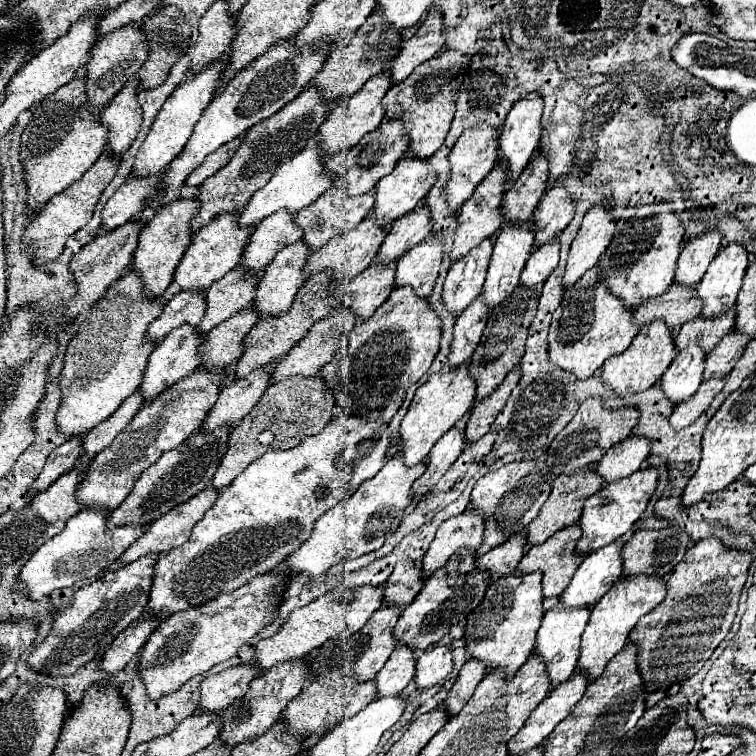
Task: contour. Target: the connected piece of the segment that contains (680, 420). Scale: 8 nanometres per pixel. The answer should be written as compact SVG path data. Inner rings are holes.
M726 377L704 381L688 401L680 403L674 409L674 413L670 415L670 427L672 429L684 429L684 427L692 425L706 411L706 407L712 403L712 399L722 391L724 383L726 383Z

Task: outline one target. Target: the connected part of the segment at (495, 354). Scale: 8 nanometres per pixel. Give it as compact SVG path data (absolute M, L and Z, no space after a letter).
M516 287L516 291L512 295L508 295L508 299L500 307L496 307L496 311L490 313L486 329L482 333L482 341L478 343L472 359L468 361L468 373L476 381L474 405L482 403L522 359L528 327L536 313L536 301L538 301L538 291L526 289L526 287Z

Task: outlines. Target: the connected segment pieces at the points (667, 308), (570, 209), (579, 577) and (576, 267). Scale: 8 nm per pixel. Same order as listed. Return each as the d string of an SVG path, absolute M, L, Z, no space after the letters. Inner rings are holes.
M668 287L668 291L658 297L642 303L634 311L634 323L636 325L648 325L656 319L664 319L668 329L676 333L684 323L700 315L700 301L696 297L696 289L684 289L684 287Z
M556 183L550 189L546 189L532 217L534 225L532 249L540 247L540 243L546 243L548 239L554 239L572 221L574 209L576 209L574 199L566 193L562 183Z
M618 539L596 553L584 557L582 565L576 569L572 581L560 595L560 603L564 607L592 607L602 595L620 581L620 551L624 541Z
M604 205L592 207L582 221L582 227L576 239L570 245L566 273L562 277L562 287L572 287L588 269L592 269L608 243L612 241L616 231L616 223L612 217L606 215Z

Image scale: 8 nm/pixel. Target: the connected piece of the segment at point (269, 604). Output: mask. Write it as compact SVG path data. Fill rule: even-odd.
M280 569L268 571L230 595L220 595L218 599L212 599L202 607L196 607L192 611L180 611L170 619L158 623L158 627L144 643L136 665L140 671L140 679L146 687L146 695L156 701L180 689L194 675L206 673L216 663L230 659L262 627L272 623L278 615L278 599L282 597L282 591L276 595L272 591L282 583L280 577Z

